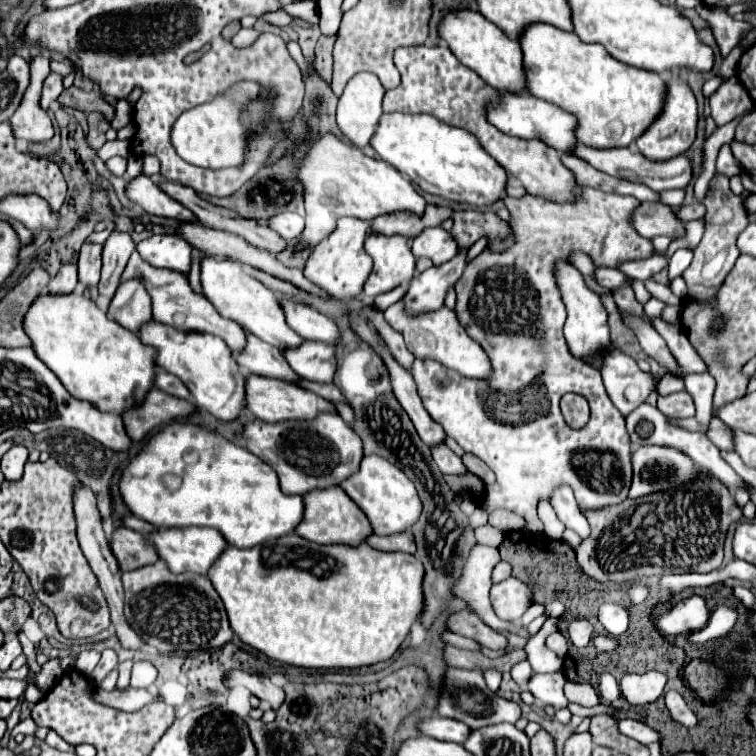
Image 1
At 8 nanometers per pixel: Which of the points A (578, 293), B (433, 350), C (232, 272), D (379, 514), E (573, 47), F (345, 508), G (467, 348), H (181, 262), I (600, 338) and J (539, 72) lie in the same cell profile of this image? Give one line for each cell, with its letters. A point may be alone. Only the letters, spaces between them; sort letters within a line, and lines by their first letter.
A I
B G
C
D
E J
F
H

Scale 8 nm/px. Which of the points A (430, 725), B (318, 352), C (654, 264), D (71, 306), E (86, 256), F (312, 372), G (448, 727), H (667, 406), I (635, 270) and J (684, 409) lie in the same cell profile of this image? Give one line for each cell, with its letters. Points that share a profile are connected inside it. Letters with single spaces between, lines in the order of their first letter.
A G
B F
C I
D
E
H J

